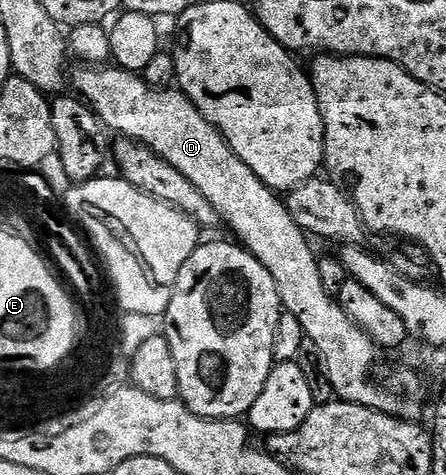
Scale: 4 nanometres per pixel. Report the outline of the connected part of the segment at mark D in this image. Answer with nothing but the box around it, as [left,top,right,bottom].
[70,64,421,419]

